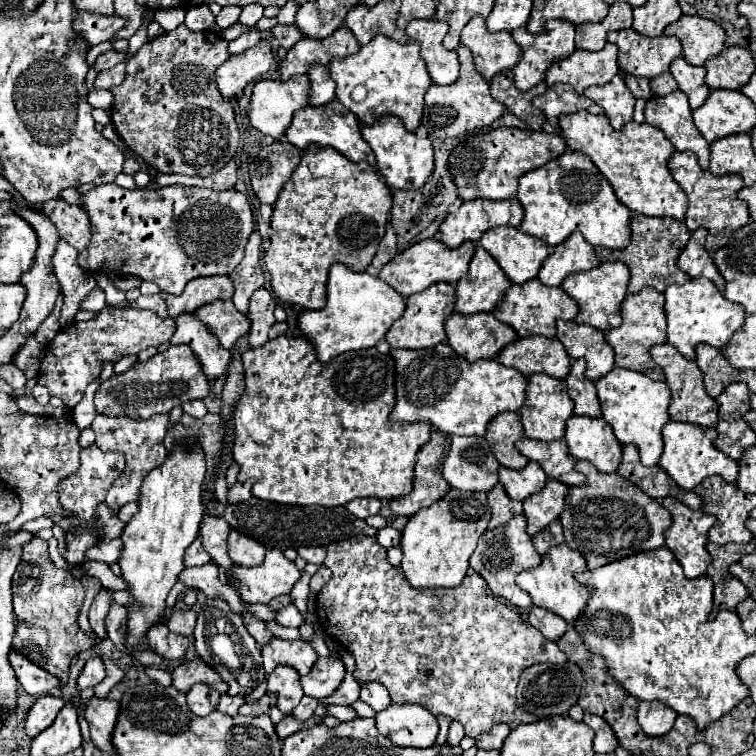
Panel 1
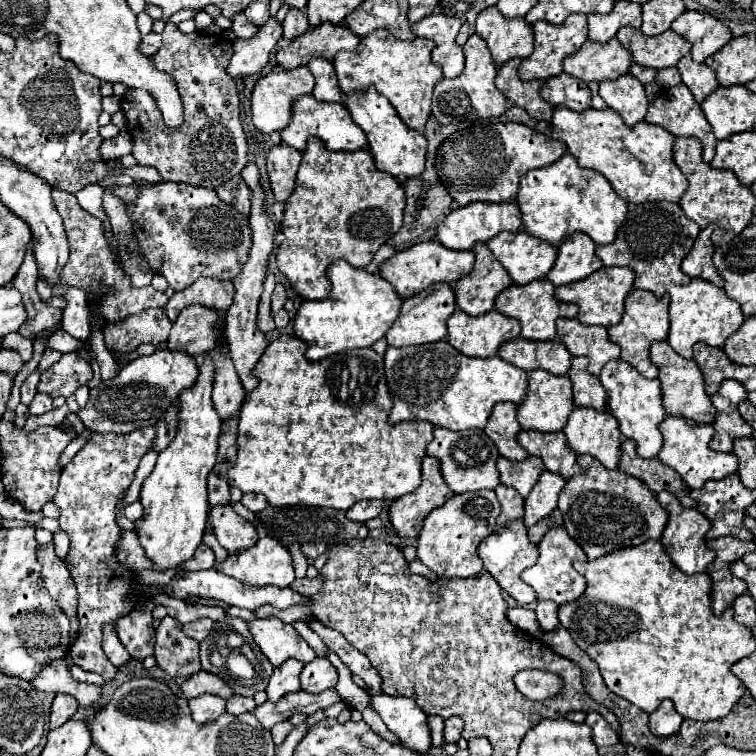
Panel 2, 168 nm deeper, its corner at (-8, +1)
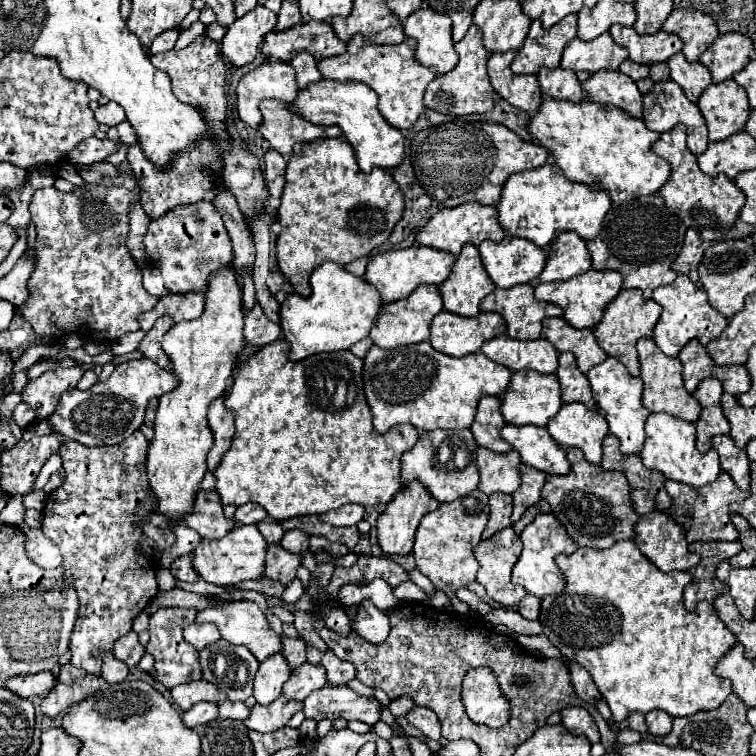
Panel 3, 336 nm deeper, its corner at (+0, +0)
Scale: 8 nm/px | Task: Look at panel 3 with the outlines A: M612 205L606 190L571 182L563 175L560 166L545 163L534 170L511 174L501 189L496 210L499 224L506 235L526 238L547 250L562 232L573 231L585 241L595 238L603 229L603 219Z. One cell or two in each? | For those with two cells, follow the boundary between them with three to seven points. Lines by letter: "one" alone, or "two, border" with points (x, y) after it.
A: one

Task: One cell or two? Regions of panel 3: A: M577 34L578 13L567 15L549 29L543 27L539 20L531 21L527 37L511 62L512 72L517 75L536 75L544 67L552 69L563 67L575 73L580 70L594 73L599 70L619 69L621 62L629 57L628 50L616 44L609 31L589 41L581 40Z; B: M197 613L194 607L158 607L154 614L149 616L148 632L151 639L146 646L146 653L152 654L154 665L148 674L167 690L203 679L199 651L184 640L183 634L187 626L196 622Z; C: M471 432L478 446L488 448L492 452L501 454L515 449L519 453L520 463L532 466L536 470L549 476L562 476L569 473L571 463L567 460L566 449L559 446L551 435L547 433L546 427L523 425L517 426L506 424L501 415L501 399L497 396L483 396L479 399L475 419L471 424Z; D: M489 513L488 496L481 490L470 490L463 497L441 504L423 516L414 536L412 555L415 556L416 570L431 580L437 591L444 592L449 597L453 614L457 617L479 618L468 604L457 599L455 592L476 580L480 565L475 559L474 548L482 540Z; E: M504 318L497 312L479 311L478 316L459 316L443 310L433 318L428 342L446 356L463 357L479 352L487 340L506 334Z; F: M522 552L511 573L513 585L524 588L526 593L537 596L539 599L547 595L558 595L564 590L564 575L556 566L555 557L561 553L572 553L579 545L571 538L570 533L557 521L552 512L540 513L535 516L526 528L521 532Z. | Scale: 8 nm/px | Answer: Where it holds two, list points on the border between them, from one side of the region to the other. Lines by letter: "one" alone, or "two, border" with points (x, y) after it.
A: two, border (576, 37), (564, 47), (559, 62), (560, 66)
B: one
C: two, border (506, 425), (499, 431), (499, 434), (512, 448)
D: one
E: one
F: one

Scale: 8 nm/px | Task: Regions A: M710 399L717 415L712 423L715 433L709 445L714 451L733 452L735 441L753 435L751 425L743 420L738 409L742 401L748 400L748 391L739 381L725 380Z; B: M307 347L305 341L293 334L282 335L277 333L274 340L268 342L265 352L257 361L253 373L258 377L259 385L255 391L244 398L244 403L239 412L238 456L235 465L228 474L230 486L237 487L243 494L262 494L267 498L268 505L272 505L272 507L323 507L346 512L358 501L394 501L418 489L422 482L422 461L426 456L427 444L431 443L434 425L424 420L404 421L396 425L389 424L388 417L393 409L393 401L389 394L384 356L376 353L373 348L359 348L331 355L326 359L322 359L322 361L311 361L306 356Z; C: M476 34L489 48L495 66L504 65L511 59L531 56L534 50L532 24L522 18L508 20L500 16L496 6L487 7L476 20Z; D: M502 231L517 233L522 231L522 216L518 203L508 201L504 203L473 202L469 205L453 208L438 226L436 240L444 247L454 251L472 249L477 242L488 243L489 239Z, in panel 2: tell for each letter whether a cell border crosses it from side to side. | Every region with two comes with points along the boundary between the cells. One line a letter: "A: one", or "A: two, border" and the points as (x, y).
A: one
B: one
C: one
D: one

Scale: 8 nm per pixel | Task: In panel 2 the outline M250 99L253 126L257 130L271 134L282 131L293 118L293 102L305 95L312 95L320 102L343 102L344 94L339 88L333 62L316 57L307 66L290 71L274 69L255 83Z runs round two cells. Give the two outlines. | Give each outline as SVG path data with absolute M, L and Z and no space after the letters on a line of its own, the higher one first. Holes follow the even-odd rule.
M316 57L307 63L315 78L312 96L320 102L343 102L344 94L339 88L333 62Z
M307 66L290 71L277 68L262 76L255 83L250 99L253 126L265 134L282 131L293 118L293 102L305 95L312 95L314 86L315 78Z

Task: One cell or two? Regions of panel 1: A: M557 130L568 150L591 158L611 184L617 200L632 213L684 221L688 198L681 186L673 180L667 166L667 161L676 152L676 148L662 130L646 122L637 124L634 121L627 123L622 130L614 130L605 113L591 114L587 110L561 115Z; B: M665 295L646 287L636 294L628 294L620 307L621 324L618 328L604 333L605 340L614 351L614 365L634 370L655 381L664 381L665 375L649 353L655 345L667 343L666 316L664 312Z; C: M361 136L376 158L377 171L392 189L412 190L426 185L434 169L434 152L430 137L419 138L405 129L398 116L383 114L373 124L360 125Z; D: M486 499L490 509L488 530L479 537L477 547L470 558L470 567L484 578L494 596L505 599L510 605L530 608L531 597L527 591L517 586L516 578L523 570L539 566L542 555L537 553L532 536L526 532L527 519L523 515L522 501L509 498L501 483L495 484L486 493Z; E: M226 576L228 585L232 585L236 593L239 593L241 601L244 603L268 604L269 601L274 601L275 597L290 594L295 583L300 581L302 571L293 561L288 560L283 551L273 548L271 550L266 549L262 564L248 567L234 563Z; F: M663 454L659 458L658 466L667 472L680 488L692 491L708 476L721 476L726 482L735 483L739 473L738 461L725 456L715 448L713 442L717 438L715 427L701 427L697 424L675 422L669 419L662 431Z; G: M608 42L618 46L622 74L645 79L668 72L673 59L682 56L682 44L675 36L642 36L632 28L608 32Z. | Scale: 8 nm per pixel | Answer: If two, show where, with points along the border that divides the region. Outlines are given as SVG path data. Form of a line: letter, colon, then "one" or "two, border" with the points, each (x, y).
A: one
B: one
C: one
D: two, border (522, 514), (514, 515), (504, 523), (488, 529)
E: one
F: one
G: one

